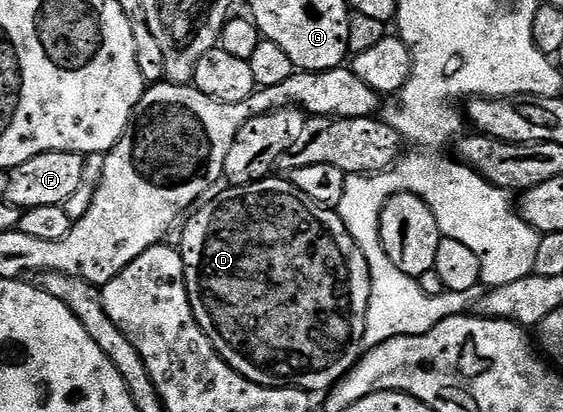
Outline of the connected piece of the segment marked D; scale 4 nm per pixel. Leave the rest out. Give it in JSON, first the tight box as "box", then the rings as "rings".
{"box":[178,175,372,395],"rings":[[[273,175],[267,177],[265,181],[249,185],[233,185],[225,190],[225,193],[218,194],[213,201],[205,200],[191,214],[193,217],[189,216],[183,222],[183,225],[185,224],[184,234],[181,235],[180,242],[178,242],[178,248],[184,260],[184,278],[194,315],[198,319],[202,331],[206,331],[210,343],[216,348],[221,359],[246,379],[269,387],[295,387],[312,395],[320,392],[323,394],[337,381],[341,381],[356,366],[357,361],[365,352],[364,332],[372,298],[370,267],[366,263],[358,243],[354,243],[350,231],[346,231],[339,212],[335,208],[310,199],[310,195],[302,195],[302,191],[298,191],[298,187],[294,187],[291,179],[284,178],[283,181],[279,175]]]}

